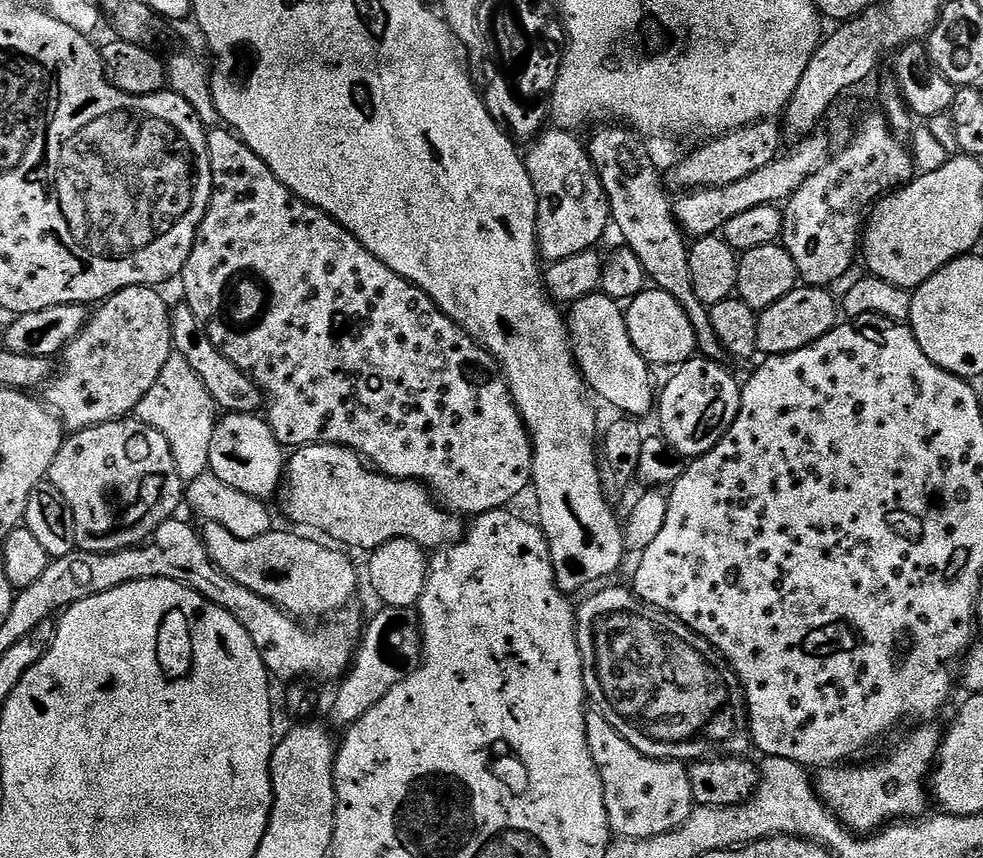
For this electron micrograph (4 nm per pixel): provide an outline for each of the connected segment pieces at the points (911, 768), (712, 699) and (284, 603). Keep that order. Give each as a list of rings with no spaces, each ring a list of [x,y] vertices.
[[[920,722],[900,744],[897,752],[892,752],[888,760],[877,764],[852,762],[847,766],[833,766],[823,769],[820,777],[815,777],[814,787],[820,801],[840,819],[850,832],[872,834],[883,829],[889,822],[901,818],[920,818],[925,815],[930,804],[930,792],[926,781],[934,771],[940,754],[942,728],[936,722]]]
[[[625,588],[593,591],[593,596],[575,609],[576,641],[584,667],[584,690],[591,707],[604,715],[606,722],[610,722],[634,750],[655,760],[695,762],[707,760],[713,753],[728,758],[747,757],[753,742],[747,729],[744,687],[736,671],[709,640],[690,630],[690,626],[678,618],[639,600],[635,591]]]
[[[205,521],[200,530],[207,556],[238,586],[266,598],[293,618],[328,616],[344,608],[356,592],[356,568],[343,551],[290,532],[273,530],[258,538],[235,538],[230,530]]]

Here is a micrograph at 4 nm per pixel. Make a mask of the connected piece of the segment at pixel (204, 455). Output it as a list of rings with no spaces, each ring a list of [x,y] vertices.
[[[173,352],[166,360],[157,382],[154,382],[146,397],[139,402],[134,416],[163,434],[170,444],[179,477],[186,484],[209,471],[210,445],[213,430],[216,428],[218,409],[202,380],[190,369],[190,364],[181,355]]]

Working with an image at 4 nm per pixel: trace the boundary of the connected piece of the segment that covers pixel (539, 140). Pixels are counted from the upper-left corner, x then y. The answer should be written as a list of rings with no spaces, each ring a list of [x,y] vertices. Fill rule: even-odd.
[[[559,126],[550,128],[541,131],[526,152],[530,182],[534,182],[538,202],[536,237],[540,255],[548,262],[595,249],[604,231],[609,230],[612,218],[607,194],[592,164],[589,149],[583,143],[580,145],[576,137],[579,135]]]

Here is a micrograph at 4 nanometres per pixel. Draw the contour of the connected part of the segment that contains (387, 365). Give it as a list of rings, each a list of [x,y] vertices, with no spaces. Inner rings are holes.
[[[217,126],[208,132],[208,153],[210,154],[210,170],[212,171],[212,197],[208,203],[206,214],[200,223],[200,229],[196,231],[196,241],[190,250],[190,258],[186,262],[182,273],[182,281],[184,280],[183,299],[190,306],[193,314],[204,324],[206,334],[210,334],[212,345],[226,358],[230,358],[230,362],[234,362],[234,366],[238,366],[238,370],[245,372],[260,387],[261,393],[266,397],[266,419],[272,428],[272,433],[277,442],[288,450],[305,448],[307,444],[340,444],[343,448],[349,448],[349,450],[355,452],[357,456],[367,461],[375,471],[382,472],[385,476],[392,476],[395,480],[414,480],[423,484],[425,488],[434,493],[435,499],[441,508],[446,508],[449,512],[459,514],[464,518],[475,518],[487,512],[498,512],[507,509],[511,505],[508,503],[515,496],[522,495],[526,490],[529,491],[532,482],[532,437],[528,434],[528,427],[520,419],[520,411],[517,410],[516,403],[512,401],[508,384],[504,381],[503,371],[500,365],[496,363],[496,359],[481,344],[475,344],[445,312],[441,312],[440,307],[424,291],[420,288],[415,288],[408,280],[403,280],[401,276],[394,274],[394,270],[387,268],[378,258],[374,258],[374,254],[370,254],[370,250],[366,250],[366,246],[362,246],[362,242],[358,242],[358,238],[350,235],[339,222],[333,220],[332,217],[328,216],[320,208],[316,208],[312,204],[307,204],[304,200],[299,200],[268,169],[266,162],[262,162],[262,158],[258,158],[258,154],[251,152],[243,144],[239,136],[233,134],[227,127]]]

